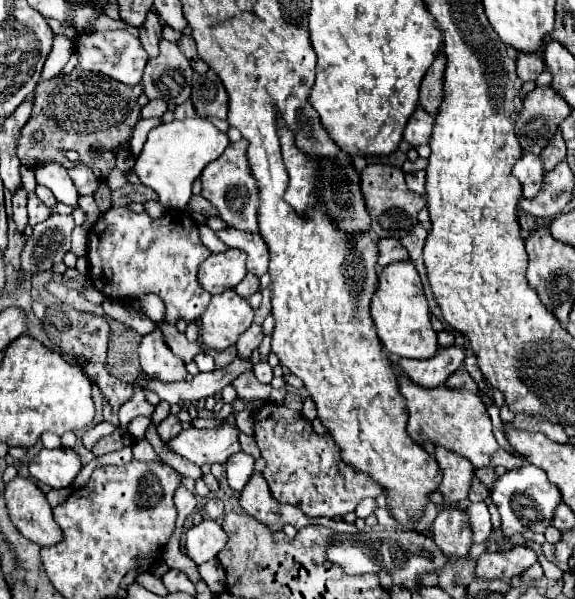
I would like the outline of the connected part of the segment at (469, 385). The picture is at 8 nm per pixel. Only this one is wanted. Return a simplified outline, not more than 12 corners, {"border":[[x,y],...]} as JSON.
{"border":[[459,367],[447,381],[447,387],[461,387],[479,393],[465,367]]}

